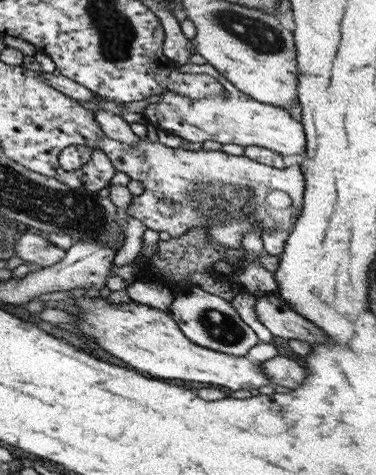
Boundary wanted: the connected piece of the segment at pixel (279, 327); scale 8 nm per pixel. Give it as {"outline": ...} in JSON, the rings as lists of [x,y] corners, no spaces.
{"outline":[[[270,295],[259,298],[254,305],[254,311],[258,321],[276,337],[283,337],[287,340],[300,339],[310,344],[330,340],[318,325],[298,315],[278,296]]]}

